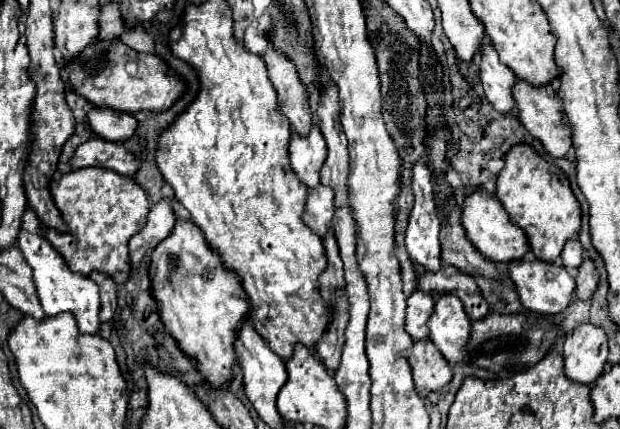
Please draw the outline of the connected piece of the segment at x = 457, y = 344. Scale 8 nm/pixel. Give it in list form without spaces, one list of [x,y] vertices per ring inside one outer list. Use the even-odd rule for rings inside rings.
[[[443,294],[435,300],[435,308],[429,318],[429,338],[449,362],[465,362],[469,326],[469,318],[455,294]]]

